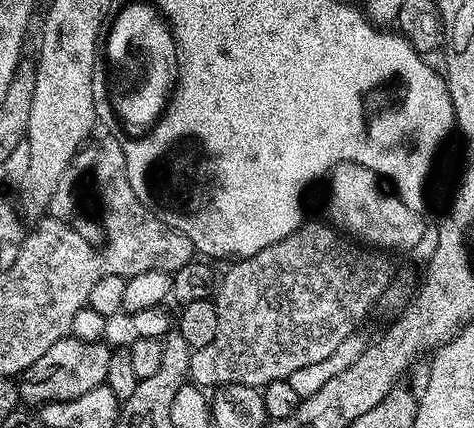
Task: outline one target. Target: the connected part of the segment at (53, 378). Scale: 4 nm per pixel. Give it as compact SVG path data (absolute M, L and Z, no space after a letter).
M72 337L55 341L35 365L31 365L19 376L21 403L54 403L55 401L71 401L75 397L83 397L83 393L102 386L107 377L107 364L111 362L111 347L108 342L88 343Z

